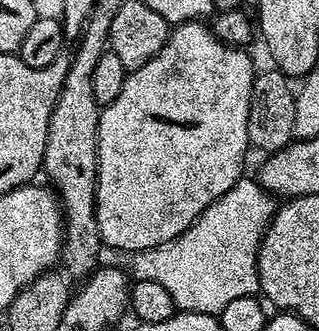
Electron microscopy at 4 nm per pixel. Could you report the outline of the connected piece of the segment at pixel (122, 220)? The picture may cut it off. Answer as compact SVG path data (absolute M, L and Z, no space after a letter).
M188 20L186 24L177 24L170 29L165 46L145 66L135 72L128 72L125 86L113 102L102 105L99 113L99 165L97 166L97 182L95 183L95 217L100 241L119 252L134 254L141 250L149 250L169 242L181 235L187 227L201 215L205 209L225 190L229 190L244 175L243 159L249 153L247 127L249 126L249 98L253 94L253 82L257 75L257 67L247 57L242 48L230 48L225 42L216 38L206 23Z

